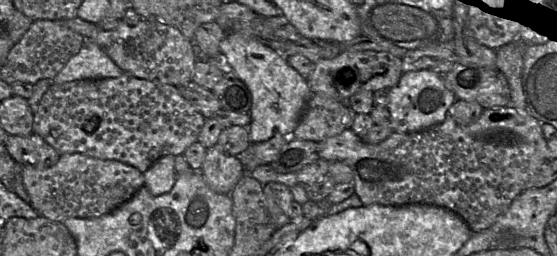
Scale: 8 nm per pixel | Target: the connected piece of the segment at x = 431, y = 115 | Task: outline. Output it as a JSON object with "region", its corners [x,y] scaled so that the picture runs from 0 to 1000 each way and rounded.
{"region":[[[774,270],[738,277],[724,285],[715,324],[697,352],[700,488],[709,516],[738,520],[750,516],[794,480],[806,449],[808,414],[819,395],[819,379],[797,328],[795,305]]]}

